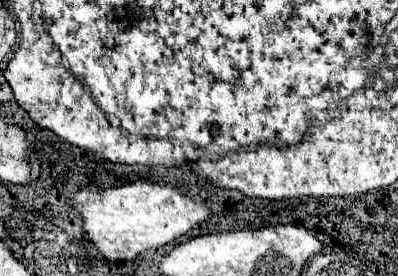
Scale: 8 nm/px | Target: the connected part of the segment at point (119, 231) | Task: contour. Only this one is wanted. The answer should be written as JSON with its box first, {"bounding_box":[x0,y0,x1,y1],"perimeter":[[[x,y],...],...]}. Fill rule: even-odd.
{"bounding_box":[70,180,210,260],"perimeter":[[[136,180],[102,192],[80,190],[70,202],[84,218],[88,240],[94,242],[108,260],[136,258],[148,248],[170,244],[210,216],[210,210],[186,196],[180,186],[152,180]]]}

